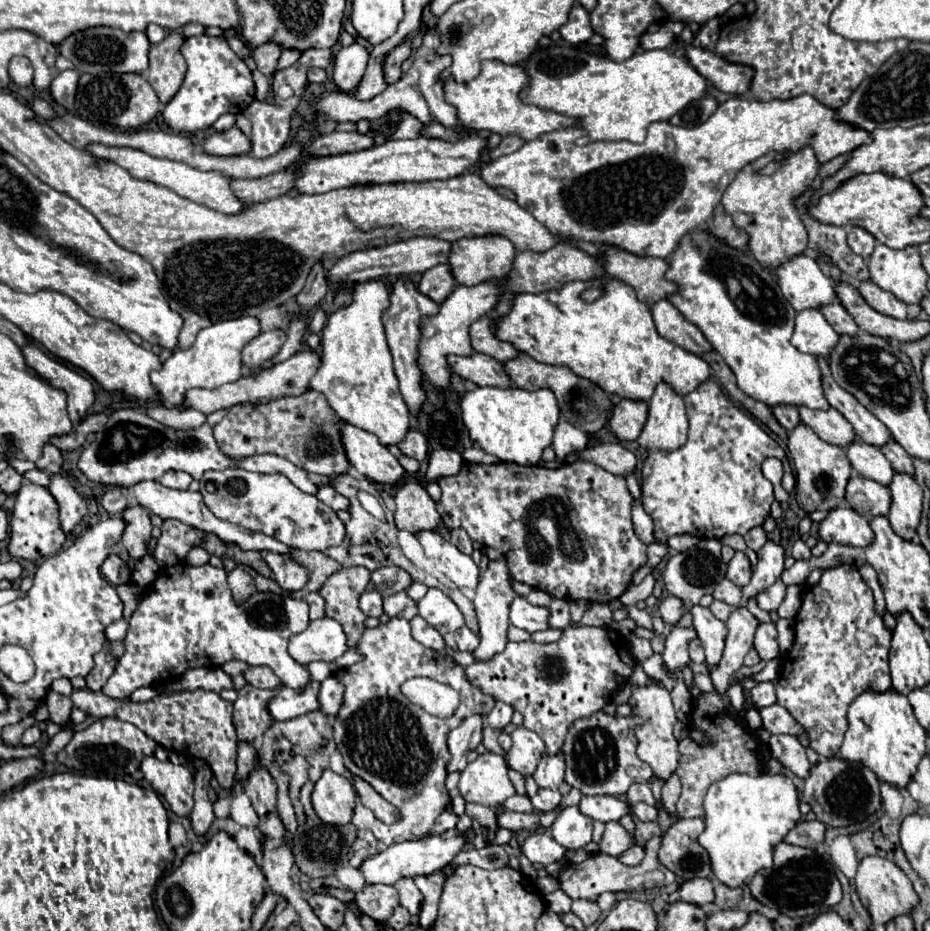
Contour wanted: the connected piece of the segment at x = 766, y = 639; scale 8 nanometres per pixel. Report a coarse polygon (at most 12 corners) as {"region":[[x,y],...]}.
{"region":[[759,624],[755,650],[761,660],[779,656],[777,628]]}

